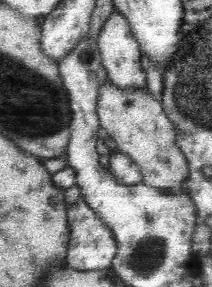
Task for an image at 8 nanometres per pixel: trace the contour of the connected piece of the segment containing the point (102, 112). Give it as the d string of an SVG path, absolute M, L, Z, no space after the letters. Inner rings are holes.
M107 81L97 94L97 108L101 127L106 130L107 136L116 142L116 150L127 154L138 165L142 184L168 191L169 195L176 194L177 191L180 191L180 194L189 194L188 185L186 185L189 166L184 153L177 145L174 126L167 118L161 101L156 100L148 89L143 91L121 90Z

